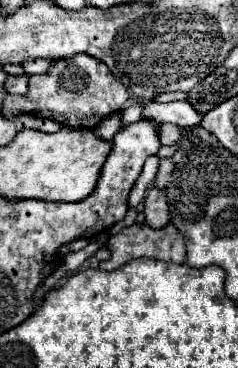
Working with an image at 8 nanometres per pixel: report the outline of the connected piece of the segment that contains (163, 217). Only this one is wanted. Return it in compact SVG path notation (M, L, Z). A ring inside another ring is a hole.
M152 186L148 190L148 196L144 198L144 214L146 214L146 224L150 226L166 226L170 222L170 206L166 200L166 190L160 190Z

